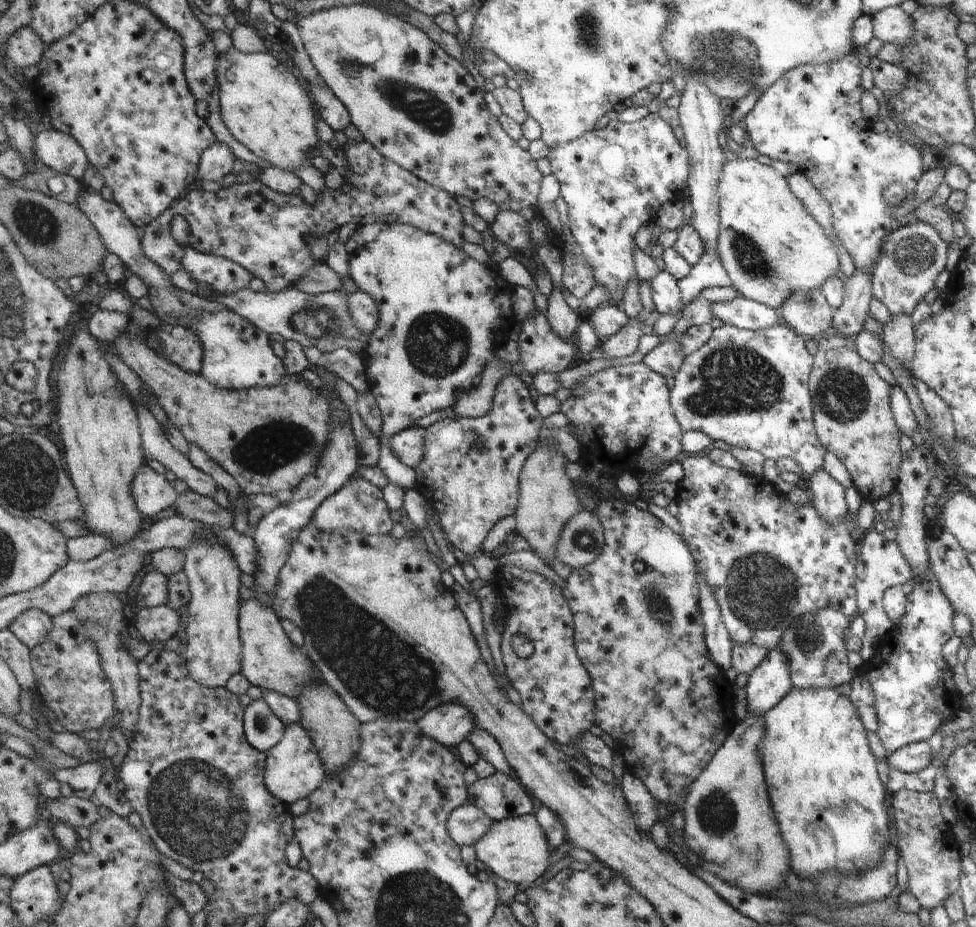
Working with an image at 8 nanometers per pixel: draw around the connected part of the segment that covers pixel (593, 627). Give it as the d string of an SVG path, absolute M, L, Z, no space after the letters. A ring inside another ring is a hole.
M619 495L601 499L595 513L603 525L606 536L602 555L593 564L585 566L585 568L572 569L566 578L565 598L574 614L577 650L581 660L584 661L585 668L588 668L589 674L592 676L592 683L596 689L596 724L615 740L622 769L625 772L637 775L663 805L682 812L687 800L685 788L697 779L700 772L708 766L708 762L719 750L727 738L727 734L731 732L731 728L736 725L731 683L723 678L721 667L717 668L703 640L703 625L698 607L699 588L695 558L692 556L691 549L688 547L683 534L675 532L651 511L637 508L632 499L625 499Z

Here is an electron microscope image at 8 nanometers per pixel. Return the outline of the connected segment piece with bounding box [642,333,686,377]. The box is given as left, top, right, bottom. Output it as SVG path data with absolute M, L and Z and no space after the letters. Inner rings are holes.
M670 333L667 338L667 342L649 349L642 358L642 362L663 376L674 377L681 370L686 356L682 344L675 334Z

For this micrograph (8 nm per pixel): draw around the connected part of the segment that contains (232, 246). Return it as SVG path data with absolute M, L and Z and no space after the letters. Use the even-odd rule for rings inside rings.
M363 138L361 141L351 139L344 146L349 164L345 170L351 170L350 182L343 180L340 187L331 189L324 187L318 192L317 199L313 205L307 204L300 193L286 195L263 183L261 180L249 181L248 183L235 183L230 187L222 187L218 191L205 191L200 187L191 190L187 195L176 200L175 204L169 207L159 218L156 218L145 226L142 238L142 247L145 256L158 264L167 274L175 274L182 269L182 262L186 255L186 249L177 244L177 240L171 234L171 222L175 216L183 216L189 228L191 238L189 246L218 257L225 257L234 263L244 266L265 284L267 290L278 293L283 289L295 287L303 277L315 268L319 263L313 258L311 246L307 238L321 238L329 232L335 232L337 228L345 224L367 225L368 223L405 223L413 225L421 230L440 236L443 240L449 241L459 248L466 243L464 237L464 215L462 206L457 203L456 197L449 194L445 189L437 188L424 180L421 180L415 173L398 165L395 161L383 156L377 148Z

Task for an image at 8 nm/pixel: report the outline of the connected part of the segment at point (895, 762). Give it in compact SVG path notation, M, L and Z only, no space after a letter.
M921 741L902 746L891 752L886 756L885 762L889 769L914 773L929 765L930 759L929 745L926 741Z

